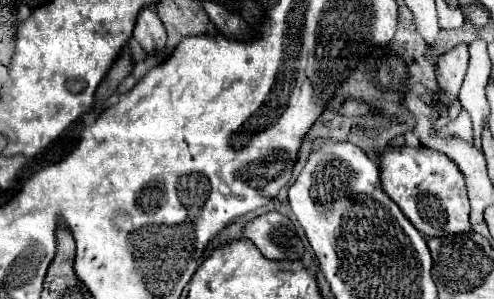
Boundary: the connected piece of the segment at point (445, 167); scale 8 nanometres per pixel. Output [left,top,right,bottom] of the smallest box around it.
[380,148,470,238]

